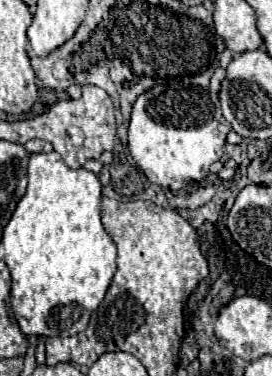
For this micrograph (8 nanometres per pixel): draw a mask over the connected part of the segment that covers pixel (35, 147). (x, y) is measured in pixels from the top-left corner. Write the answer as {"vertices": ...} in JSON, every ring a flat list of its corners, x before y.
{"vertices":[[31,139,31,141,27,141,25,145,25,151,31,155,31,153,51,153,53,151,53,147,51,147,51,143,47,143,47,141,43,141,43,139]]}

